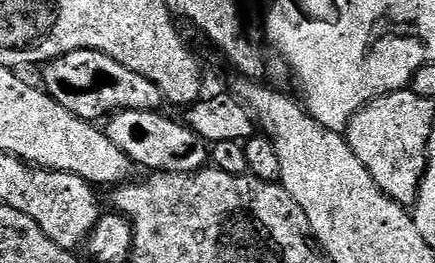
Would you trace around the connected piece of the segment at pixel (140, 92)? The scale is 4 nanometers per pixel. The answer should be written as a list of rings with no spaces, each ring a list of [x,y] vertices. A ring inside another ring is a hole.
[[[77,49],[68,55],[60,55],[54,61],[45,62],[42,71],[41,84],[47,95],[54,97],[56,103],[60,103],[60,107],[68,107],[72,115],[85,121],[98,123],[109,118],[110,114],[125,109],[133,113],[158,111],[164,105],[160,87],[156,87],[152,79],[144,79],[144,75],[136,71],[128,71],[124,63],[116,63],[116,59],[100,51]]]

